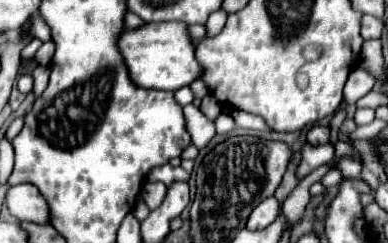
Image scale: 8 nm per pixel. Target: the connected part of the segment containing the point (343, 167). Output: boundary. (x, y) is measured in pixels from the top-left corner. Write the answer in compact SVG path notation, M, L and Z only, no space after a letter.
M344 156L336 164L344 178L361 179L362 164L349 156Z

